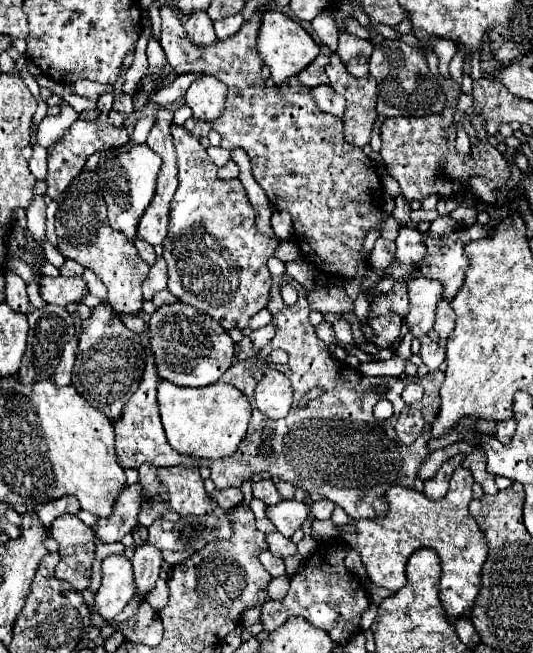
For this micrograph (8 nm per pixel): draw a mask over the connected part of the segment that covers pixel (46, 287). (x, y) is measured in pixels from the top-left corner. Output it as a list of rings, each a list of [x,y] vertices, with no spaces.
[[[40,277],[40,295],[46,303],[58,303],[66,307],[72,301],[82,301],[88,295],[82,277]]]

